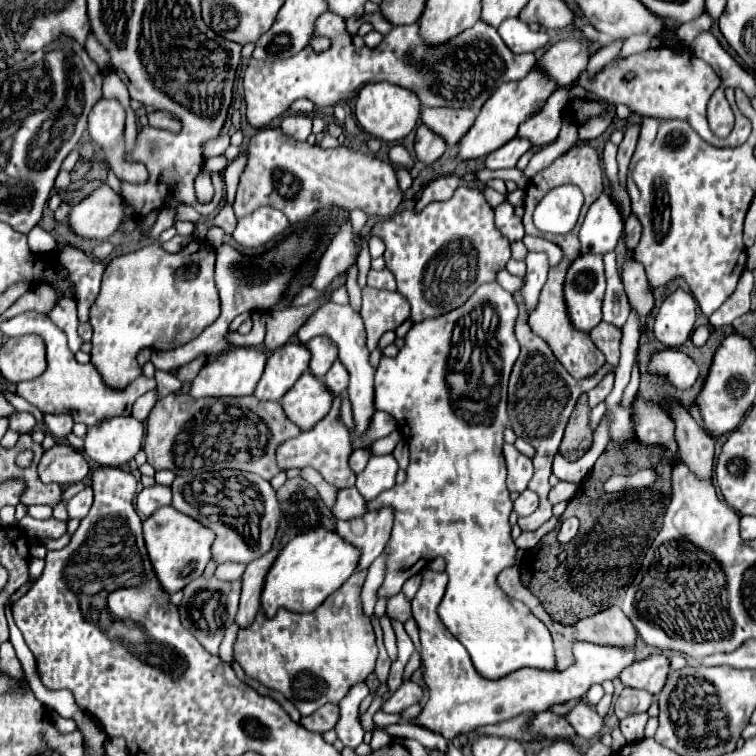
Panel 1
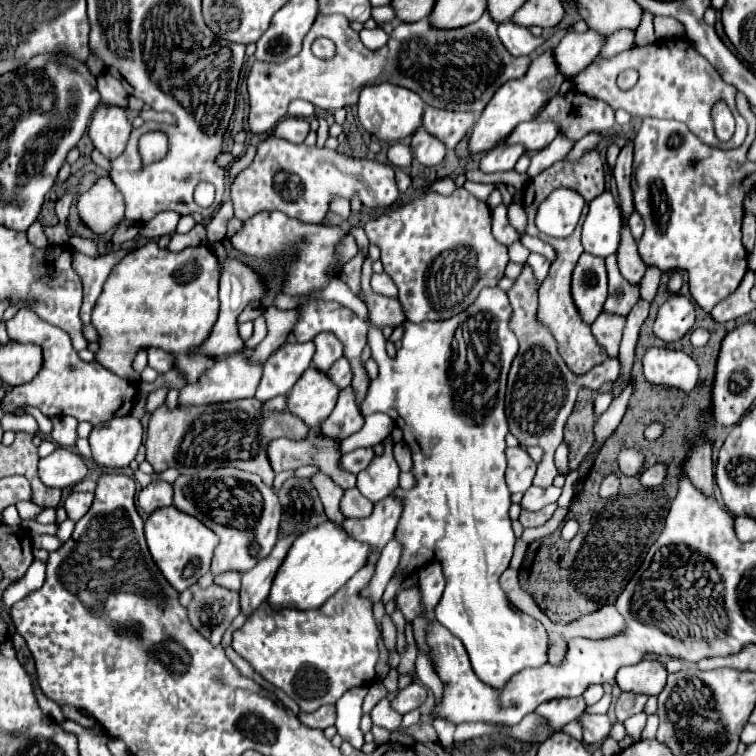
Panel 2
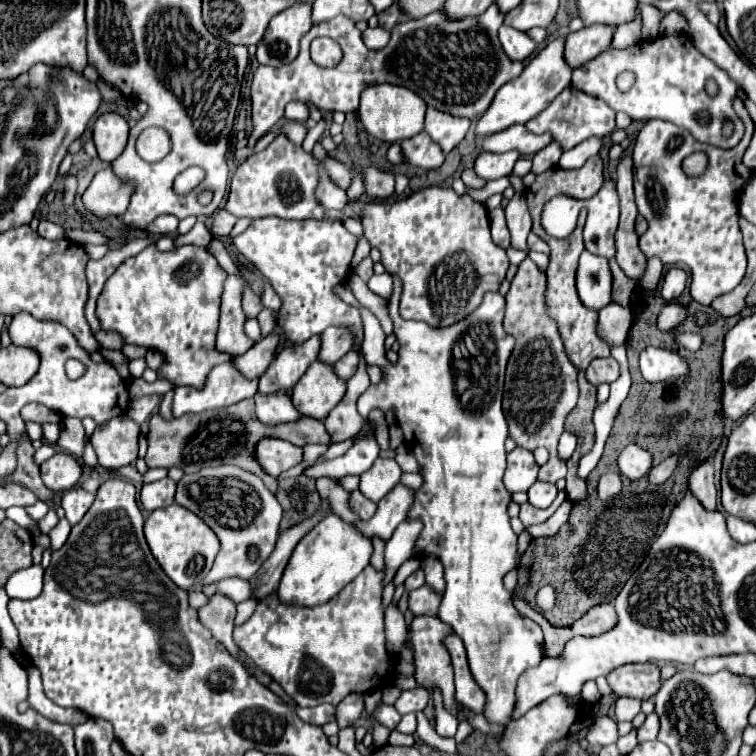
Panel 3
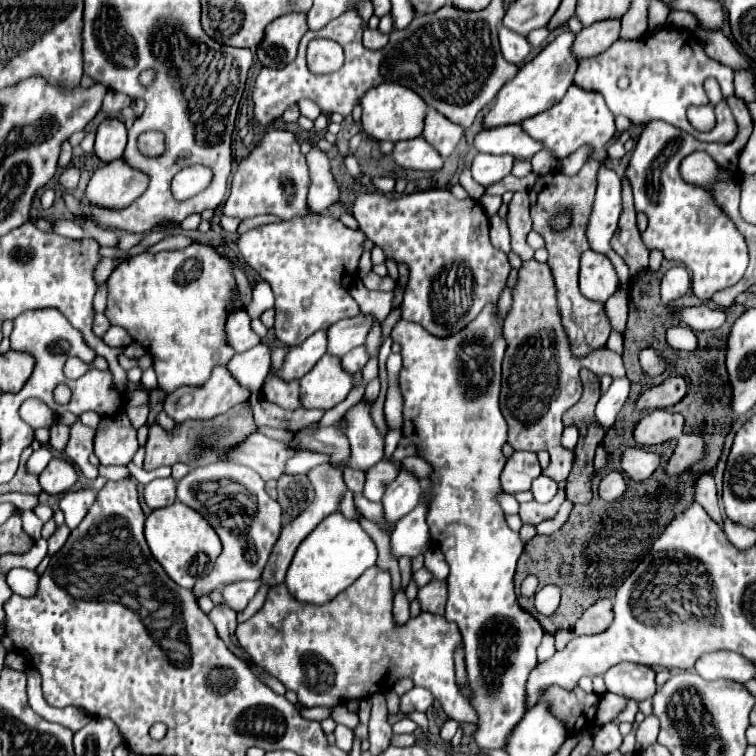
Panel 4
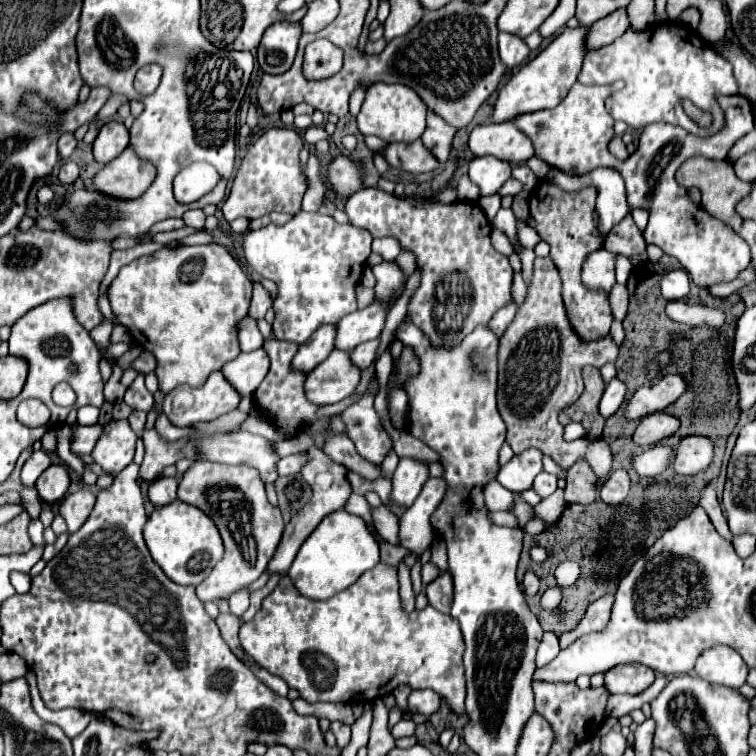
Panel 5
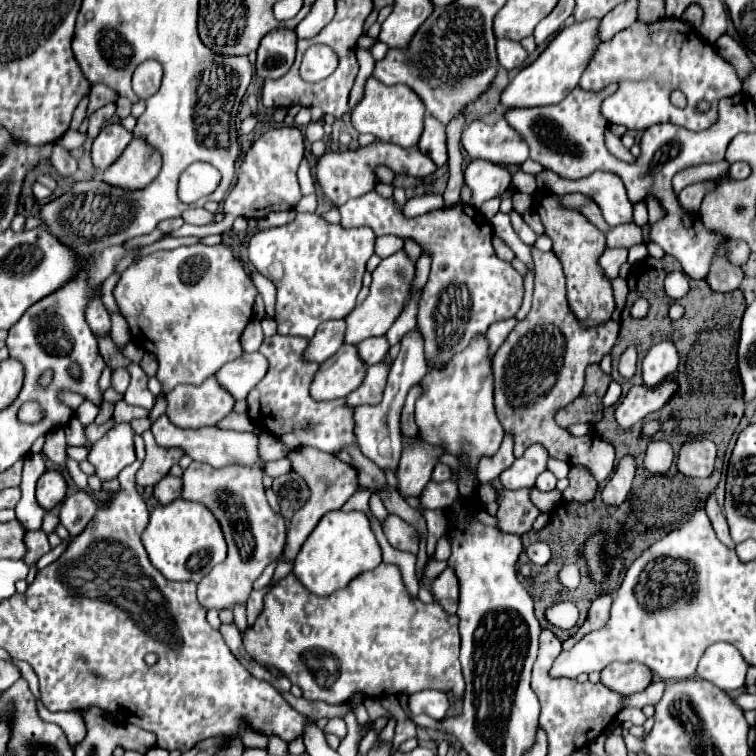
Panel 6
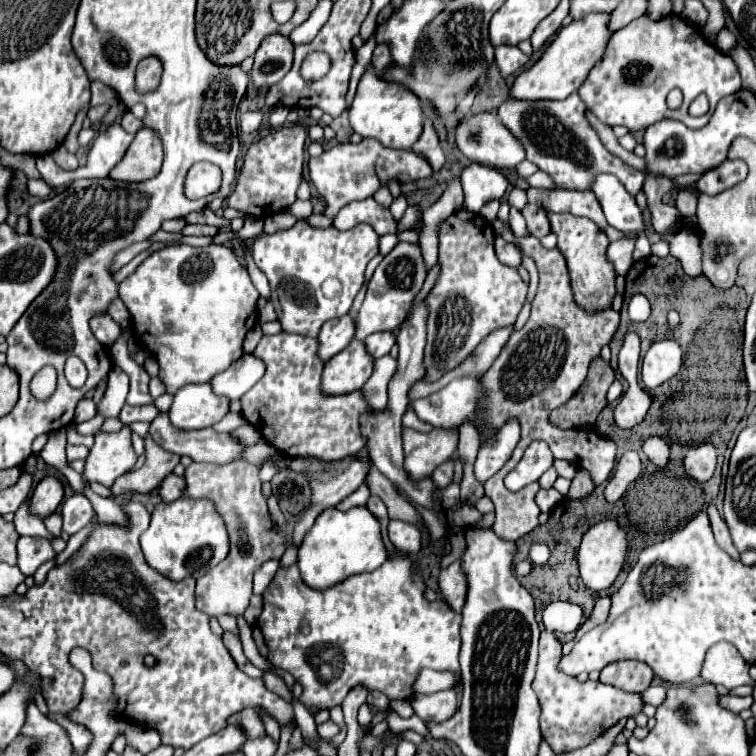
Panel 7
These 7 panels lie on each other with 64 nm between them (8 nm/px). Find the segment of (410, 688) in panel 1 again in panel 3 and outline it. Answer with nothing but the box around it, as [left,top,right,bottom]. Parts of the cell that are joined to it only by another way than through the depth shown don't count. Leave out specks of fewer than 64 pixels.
[394,688,430,714]

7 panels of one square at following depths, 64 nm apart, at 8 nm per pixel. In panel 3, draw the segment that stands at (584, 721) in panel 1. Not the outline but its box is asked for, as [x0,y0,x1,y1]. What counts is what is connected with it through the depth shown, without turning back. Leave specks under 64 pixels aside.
[586,718,618,748]

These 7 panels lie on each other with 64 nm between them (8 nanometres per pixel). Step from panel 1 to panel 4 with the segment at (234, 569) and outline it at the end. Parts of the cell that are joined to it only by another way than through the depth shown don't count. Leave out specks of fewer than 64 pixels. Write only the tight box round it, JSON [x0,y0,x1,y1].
[222,580,262,612]

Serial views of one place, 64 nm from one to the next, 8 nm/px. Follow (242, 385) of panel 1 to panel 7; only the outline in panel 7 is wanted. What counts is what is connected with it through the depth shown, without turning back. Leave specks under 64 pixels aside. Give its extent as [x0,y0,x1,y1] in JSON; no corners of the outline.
[168,384,228,430]

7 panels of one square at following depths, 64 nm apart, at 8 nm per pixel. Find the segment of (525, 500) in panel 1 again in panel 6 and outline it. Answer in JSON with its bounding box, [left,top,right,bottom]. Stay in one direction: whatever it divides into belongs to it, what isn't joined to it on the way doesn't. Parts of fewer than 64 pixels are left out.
[536,470,556,492]

